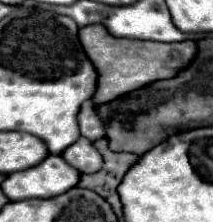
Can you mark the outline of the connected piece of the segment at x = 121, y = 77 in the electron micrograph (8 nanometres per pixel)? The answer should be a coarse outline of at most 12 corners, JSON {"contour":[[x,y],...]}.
{"contour":[[102,26],[78,38],[98,72],[98,106],[176,76],[196,42],[114,40]]}

